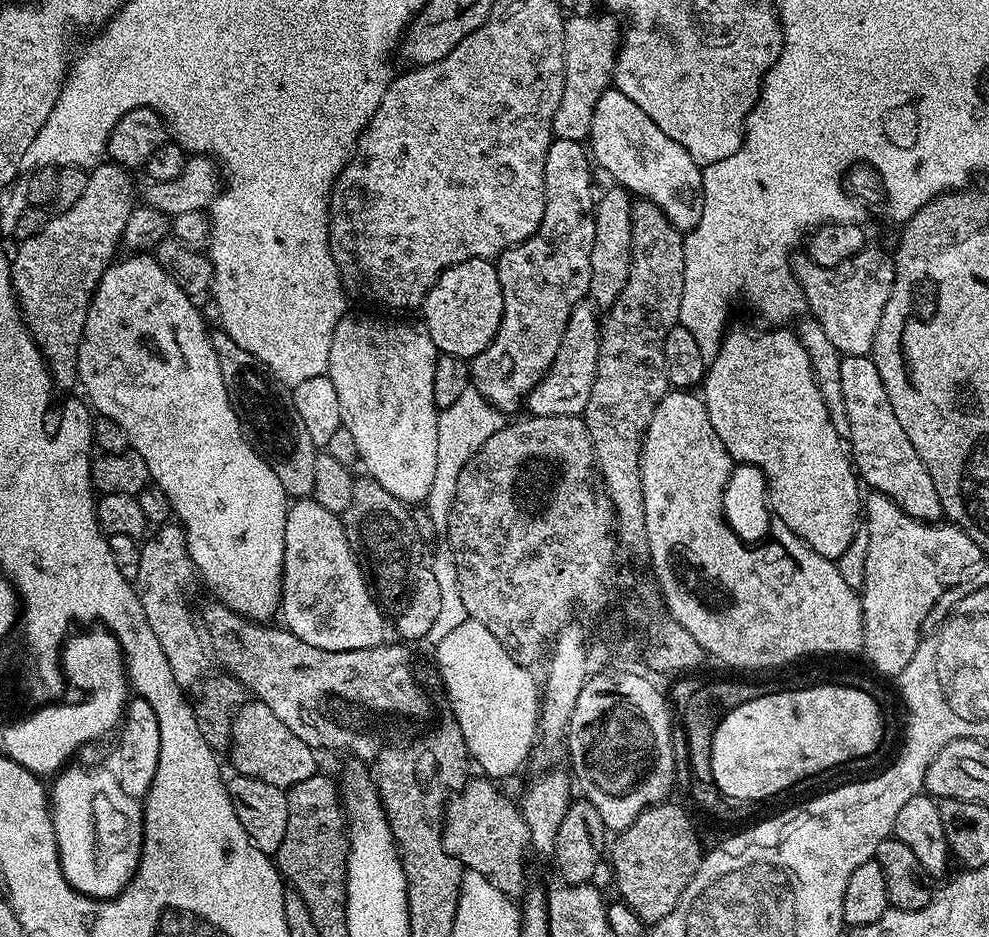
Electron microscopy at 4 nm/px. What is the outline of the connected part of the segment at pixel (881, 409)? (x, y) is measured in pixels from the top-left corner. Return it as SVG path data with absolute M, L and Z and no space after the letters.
M871 355L844 356L840 361L840 381L842 398L846 402L846 418L850 422L850 434L846 440L850 445L850 459L859 479L865 485L868 483L869 489L878 491L893 500L910 518L923 520L926 524L937 523L944 516L944 507L938 498L938 490L934 490L934 478L930 478L922 458L918 458L918 450L914 450L914 442L906 438L906 430L902 430L902 422L894 418L894 406L890 406L888 395L882 386L882 378L878 374L878 366Z

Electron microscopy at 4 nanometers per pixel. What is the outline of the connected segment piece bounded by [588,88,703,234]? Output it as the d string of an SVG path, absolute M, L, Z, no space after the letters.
M615 88L605 91L595 107L588 146L593 161L598 166L600 164L619 187L657 205L682 234L692 232L700 224L701 167L690 158L684 147L667 138L644 110Z

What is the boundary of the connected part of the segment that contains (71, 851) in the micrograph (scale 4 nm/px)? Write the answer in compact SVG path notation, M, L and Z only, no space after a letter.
M71 768L61 771L50 784L52 825L60 865L72 888L93 900L110 900L123 892L140 864L144 809L141 801L130 798L107 770L83 772Z

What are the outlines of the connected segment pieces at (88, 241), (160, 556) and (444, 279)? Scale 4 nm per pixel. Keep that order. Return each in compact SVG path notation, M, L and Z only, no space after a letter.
M101 162L88 172L86 191L82 198L74 202L65 212L56 212L53 220L48 220L33 236L28 236L16 248L16 256L11 257L12 291L16 293L16 303L20 306L20 315L28 327L29 334L36 339L40 352L44 356L53 381L64 388L77 383L76 363L78 346L86 326L88 306L100 284L102 274L113 263L116 244L123 241L126 230L126 218L130 218L134 207L132 201L132 176L127 168L119 164Z
M169 522L157 532L160 533L153 540L143 541L138 562L138 578L134 587L140 595L146 622L150 630L154 630L154 638L158 638L162 646L174 678L182 686L192 683L195 685L205 675L203 672L208 668L208 660L210 664L210 656L206 651L205 637L198 627L197 617L196 620L192 617L192 608L188 605L188 583L192 576L194 580L192 560L188 556L184 530L179 523Z
M470 258L448 268L426 294L422 305L423 312L423 327L430 334L437 353L457 356L471 362L490 346L502 322L502 282L498 282L495 263L492 260Z

